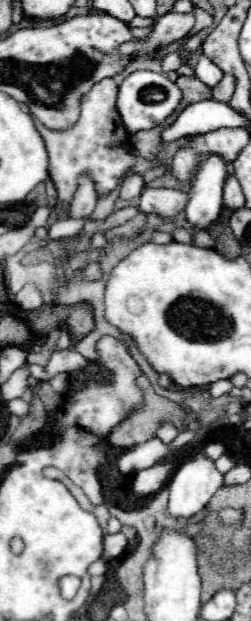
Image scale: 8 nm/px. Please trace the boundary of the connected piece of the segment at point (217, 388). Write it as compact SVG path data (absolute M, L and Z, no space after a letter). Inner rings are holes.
M221 379L221 381L215 381L215 383L209 387L209 393L211 393L213 397L219 397L219 395L229 393L231 389L233 389L233 383L231 383L229 379Z

